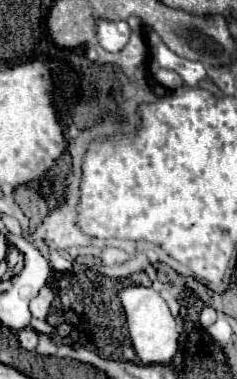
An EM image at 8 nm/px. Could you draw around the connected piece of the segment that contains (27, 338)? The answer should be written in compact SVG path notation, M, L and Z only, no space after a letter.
M31 326L23 328L23 330L19 332L19 342L21 342L21 346L23 346L25 350L35 350L35 346L37 346L37 332L35 332Z

